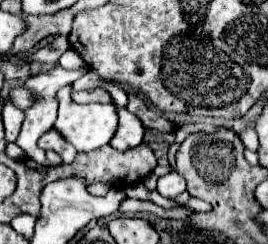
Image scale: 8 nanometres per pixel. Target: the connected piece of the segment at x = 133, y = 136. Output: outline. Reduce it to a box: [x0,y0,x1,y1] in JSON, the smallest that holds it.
[109,108,145,150]

